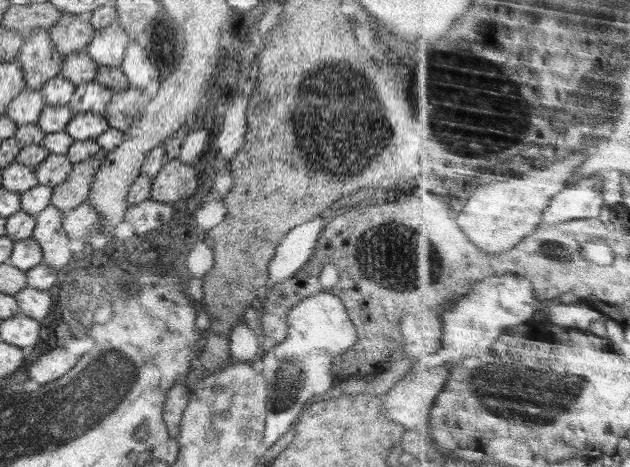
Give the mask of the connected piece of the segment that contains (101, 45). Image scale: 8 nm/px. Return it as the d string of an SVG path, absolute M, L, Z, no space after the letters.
M114 22L97 29L85 50L98 65L120 67L130 40L119 23Z

